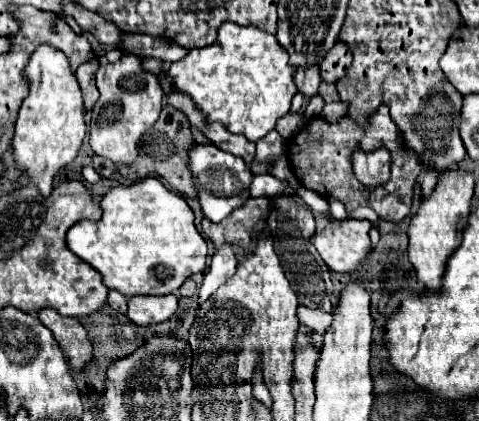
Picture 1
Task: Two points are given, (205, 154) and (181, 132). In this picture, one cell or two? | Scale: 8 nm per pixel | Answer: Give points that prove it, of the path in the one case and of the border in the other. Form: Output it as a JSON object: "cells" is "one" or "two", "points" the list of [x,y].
{"cells":"two","points":[[198,145],[194,146],[189,151],[188,160],[189,167],[192,171],[193,181],[195,182],[198,191],[199,201]]}

